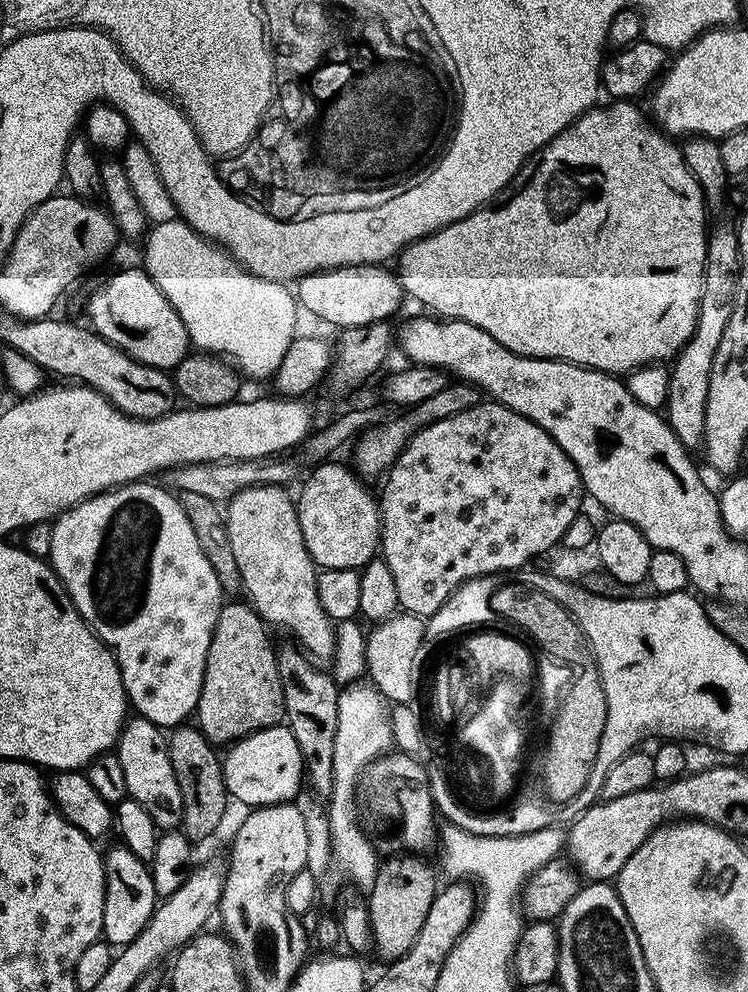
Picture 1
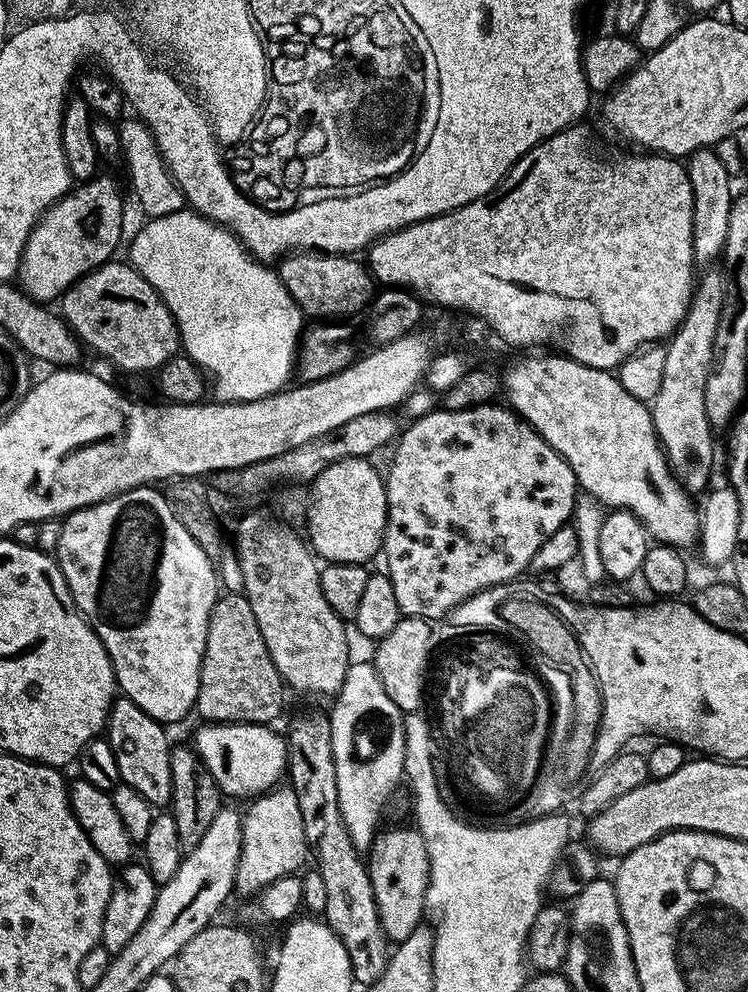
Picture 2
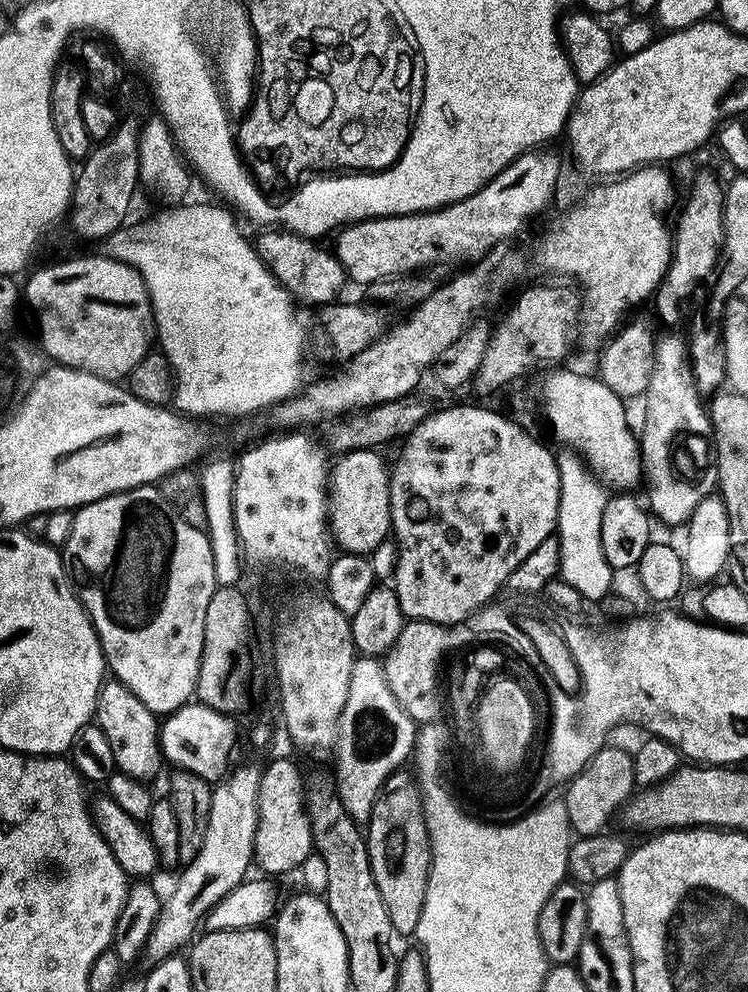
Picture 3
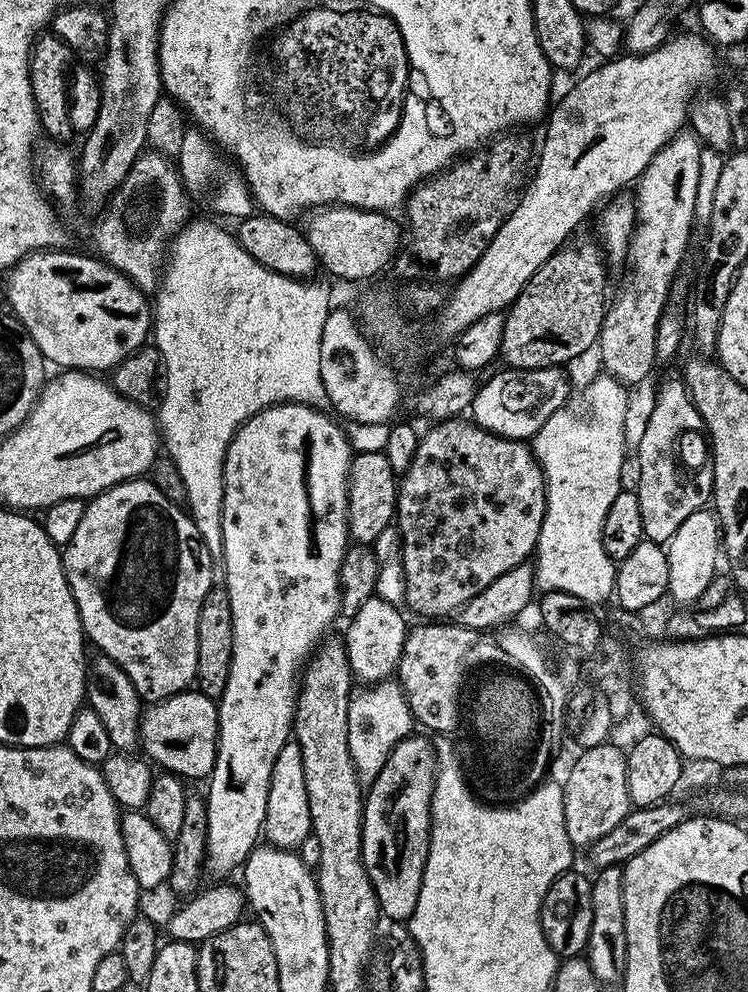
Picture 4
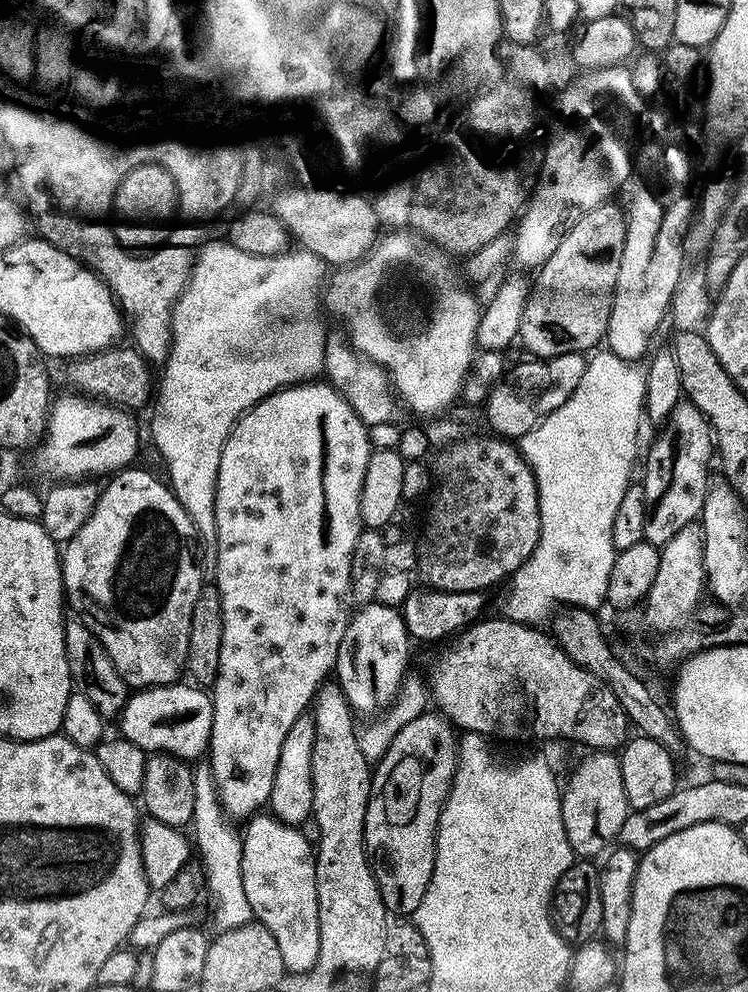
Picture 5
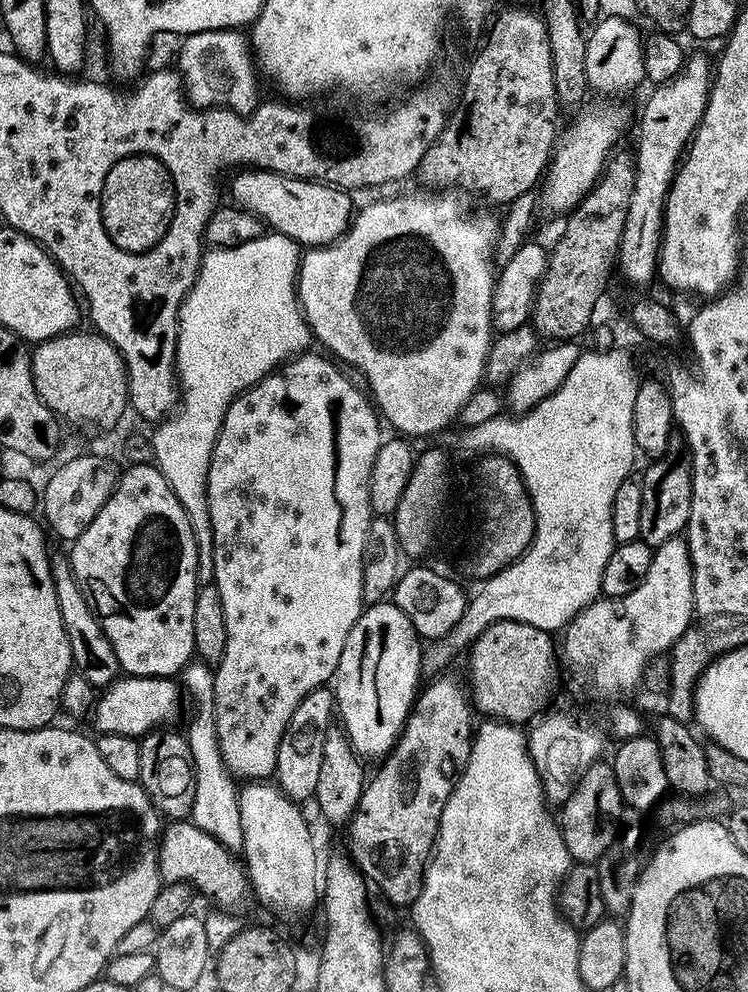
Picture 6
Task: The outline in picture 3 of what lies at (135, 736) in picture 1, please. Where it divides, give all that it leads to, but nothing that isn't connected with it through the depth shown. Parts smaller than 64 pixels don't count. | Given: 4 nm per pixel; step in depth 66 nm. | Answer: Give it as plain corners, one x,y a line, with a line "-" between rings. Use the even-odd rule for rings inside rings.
115,678
107,679
99,690
96,703
95,723
98,724
106,738
110,750
114,753
117,769
143,782
150,781
164,766
160,752
159,717
147,710
134,692

